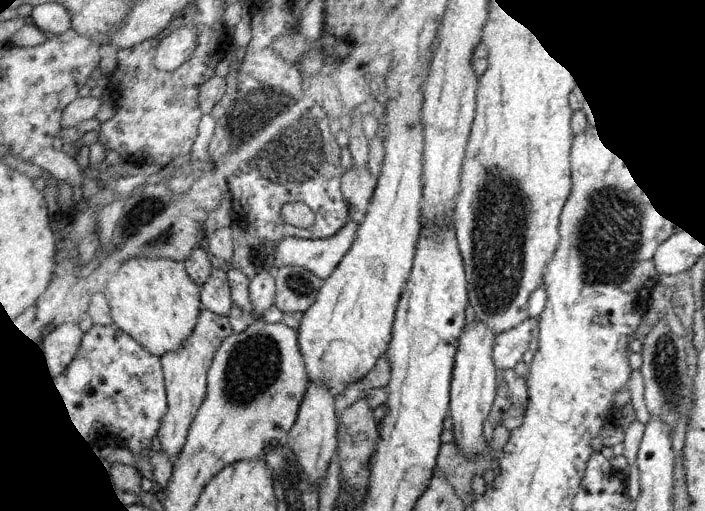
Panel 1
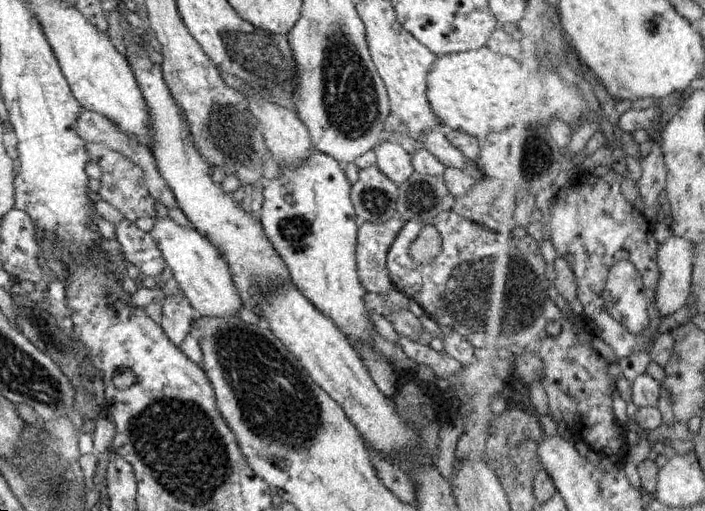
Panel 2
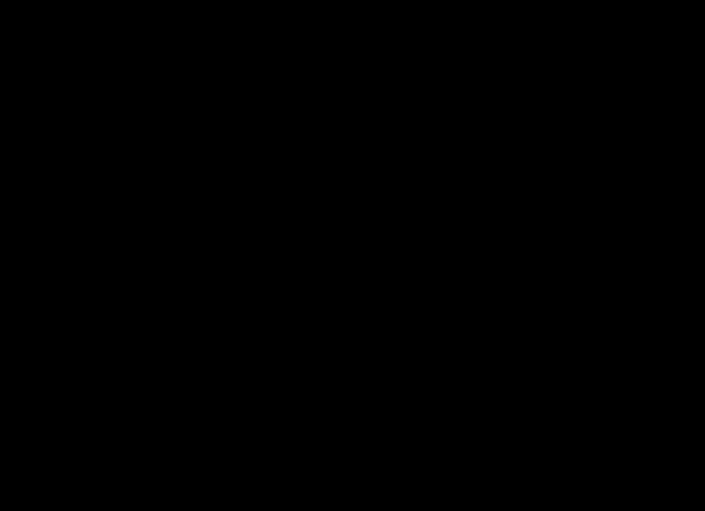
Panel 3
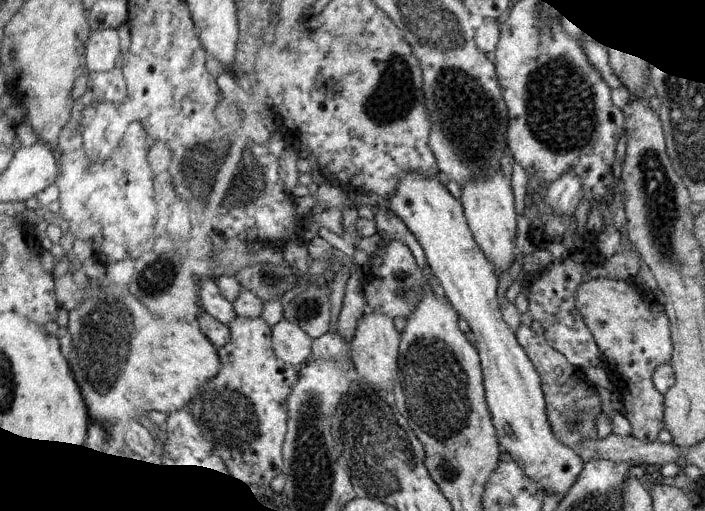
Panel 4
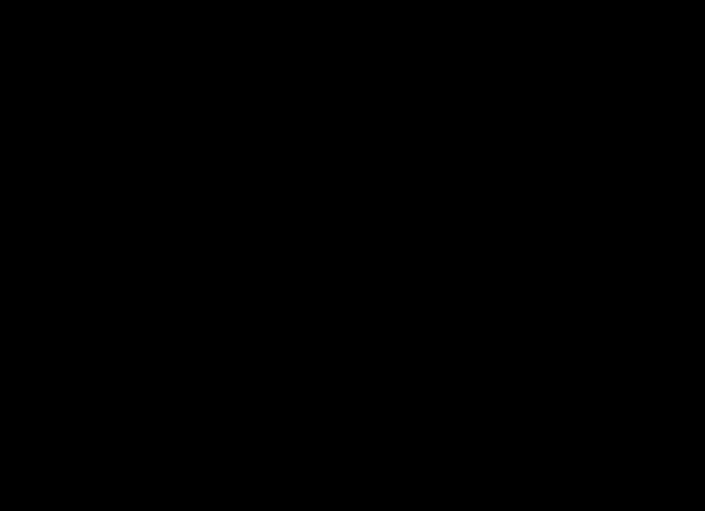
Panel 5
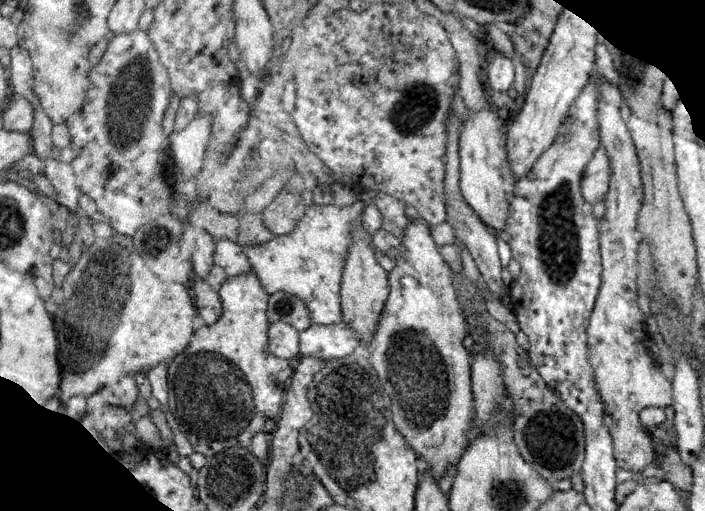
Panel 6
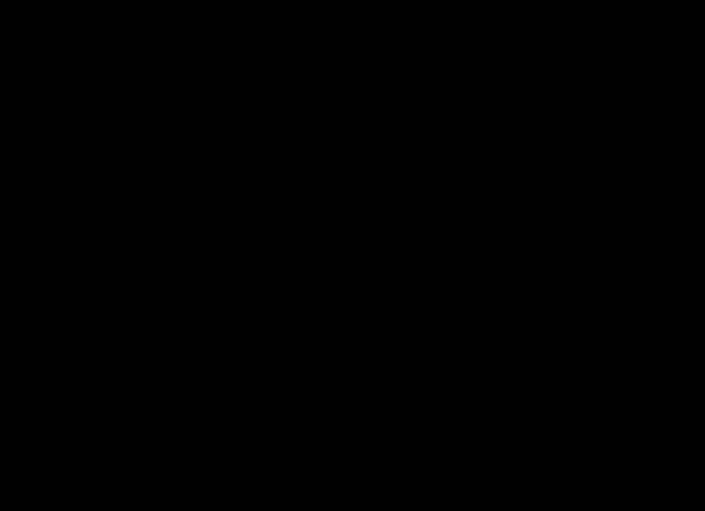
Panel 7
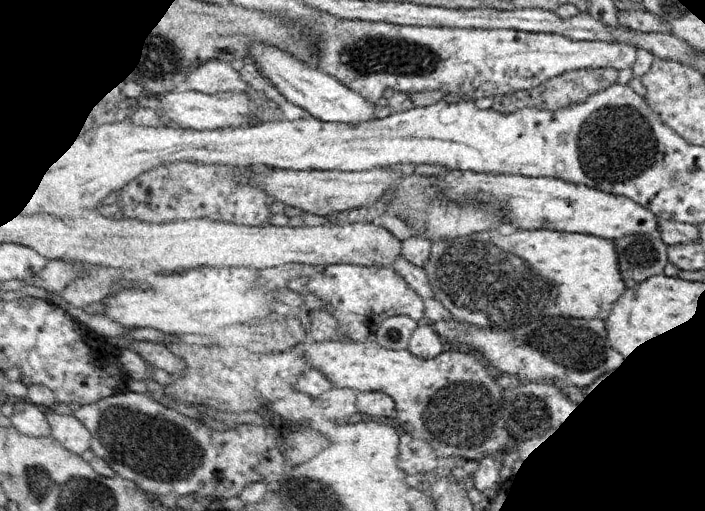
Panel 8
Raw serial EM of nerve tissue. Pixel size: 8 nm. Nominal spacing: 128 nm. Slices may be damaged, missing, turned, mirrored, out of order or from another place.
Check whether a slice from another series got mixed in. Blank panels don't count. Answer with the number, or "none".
none

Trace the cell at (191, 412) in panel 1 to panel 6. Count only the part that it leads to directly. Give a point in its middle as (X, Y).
(225, 385)

